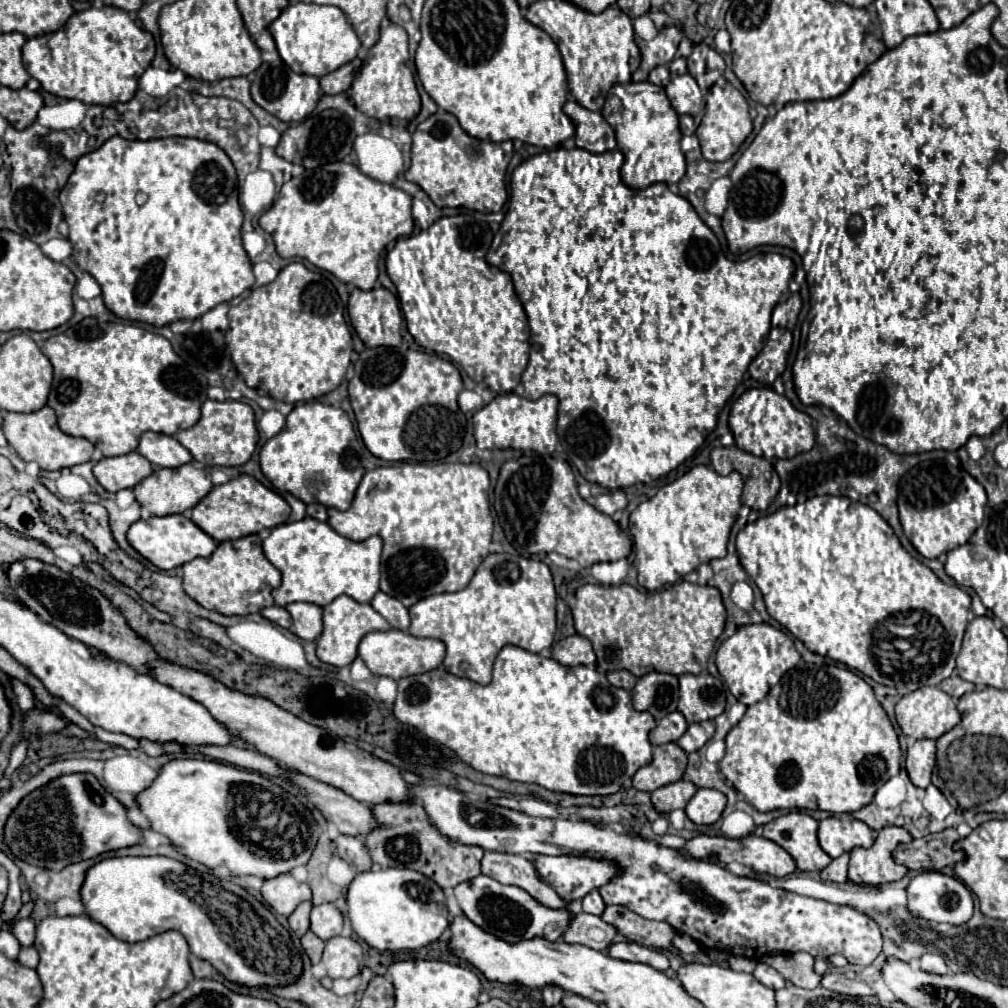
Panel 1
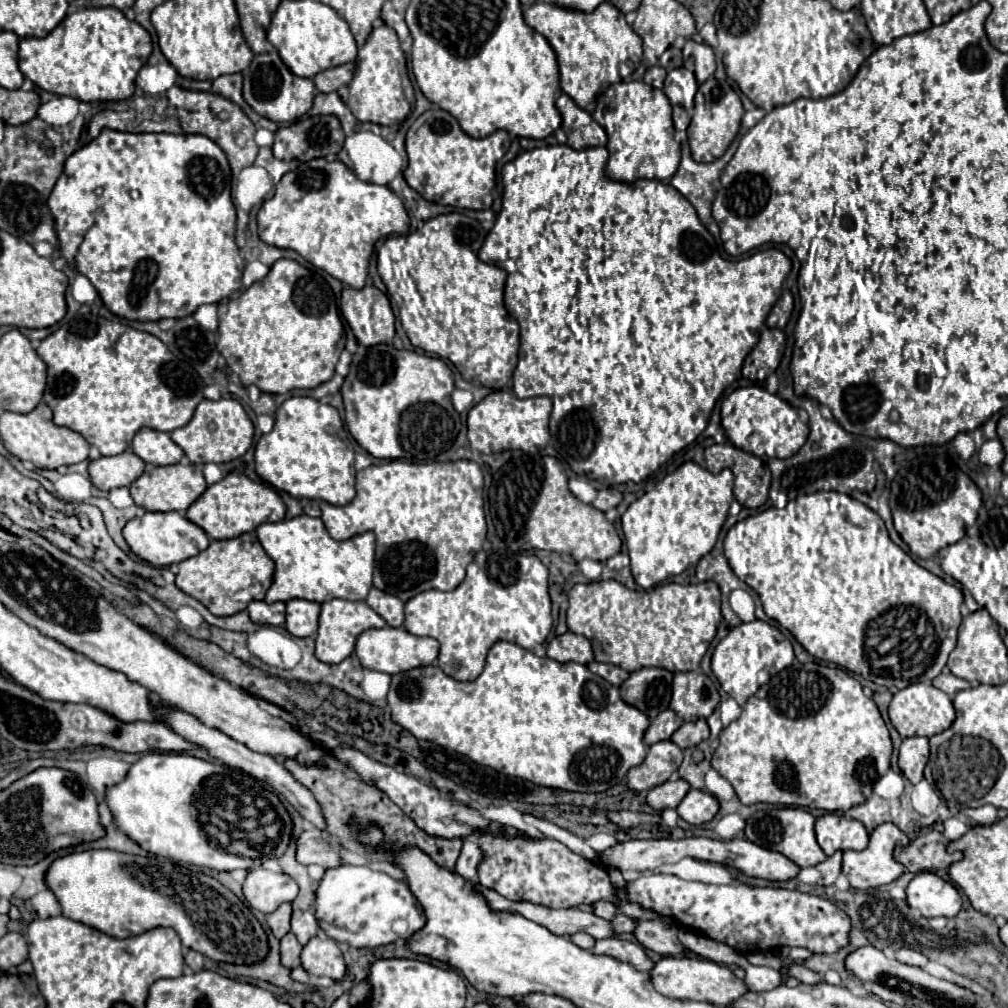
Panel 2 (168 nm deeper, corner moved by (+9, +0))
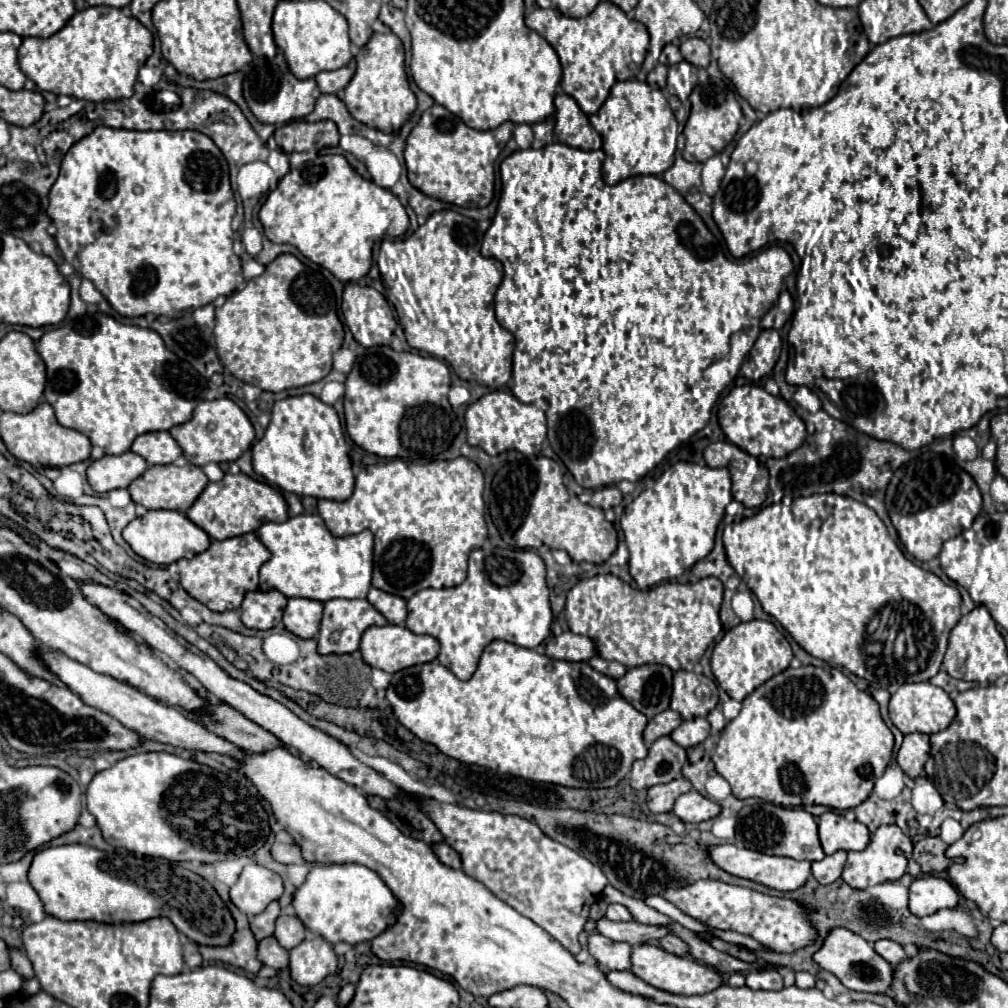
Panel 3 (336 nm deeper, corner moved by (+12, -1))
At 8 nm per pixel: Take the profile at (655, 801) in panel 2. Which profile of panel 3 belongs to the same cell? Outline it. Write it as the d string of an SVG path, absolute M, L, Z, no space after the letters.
M680 777L664 785L654 785L648 789L648 807L652 813L668 813L674 807L674 801L692 789L690 781Z

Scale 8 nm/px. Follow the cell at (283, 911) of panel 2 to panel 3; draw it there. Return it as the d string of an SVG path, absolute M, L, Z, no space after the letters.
M278 901L270 903L260 915L252 917L252 931L256 935L256 939L264 939L264 937L272 937L274 925L276 925L276 915L280 915L280 905Z

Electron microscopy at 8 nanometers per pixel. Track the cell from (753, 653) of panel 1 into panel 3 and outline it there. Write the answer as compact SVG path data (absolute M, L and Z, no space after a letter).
M752 619L732 627L714 647L710 665L718 685L736 701L744 701L756 687L760 687L770 677L784 671L792 661L792 649L788 639L770 623L762 619Z

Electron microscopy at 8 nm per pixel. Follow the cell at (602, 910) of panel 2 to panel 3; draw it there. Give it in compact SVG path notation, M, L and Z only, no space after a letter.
M608 905L604 917L610 921L630 921L632 919L630 911L624 905Z

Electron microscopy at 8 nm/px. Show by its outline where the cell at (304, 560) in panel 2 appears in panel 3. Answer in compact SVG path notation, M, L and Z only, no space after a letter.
M296 515L284 523L264 523L258 529L258 539L272 553L272 557L260 567L260 589L262 591L280 591L284 597L306 597L316 601L330 601L336 597L342 599L364 599L370 591L372 577L372 531L362 531L358 535L334 537L320 515Z

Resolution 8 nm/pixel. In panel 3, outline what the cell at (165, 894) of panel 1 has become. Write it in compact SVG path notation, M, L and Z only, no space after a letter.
M62 845L48 847L36 853L28 879L36 893L40 895L44 909L48 915L58 917L62 921L98 921L98 923L140 923L154 917L168 917L174 927L184 933L196 945L208 947L226 947L234 941L236 921L228 909L228 905L220 899L216 889L200 875L178 867L172 867L166 859L144 857L128 851L108 853L94 849L90 845Z

